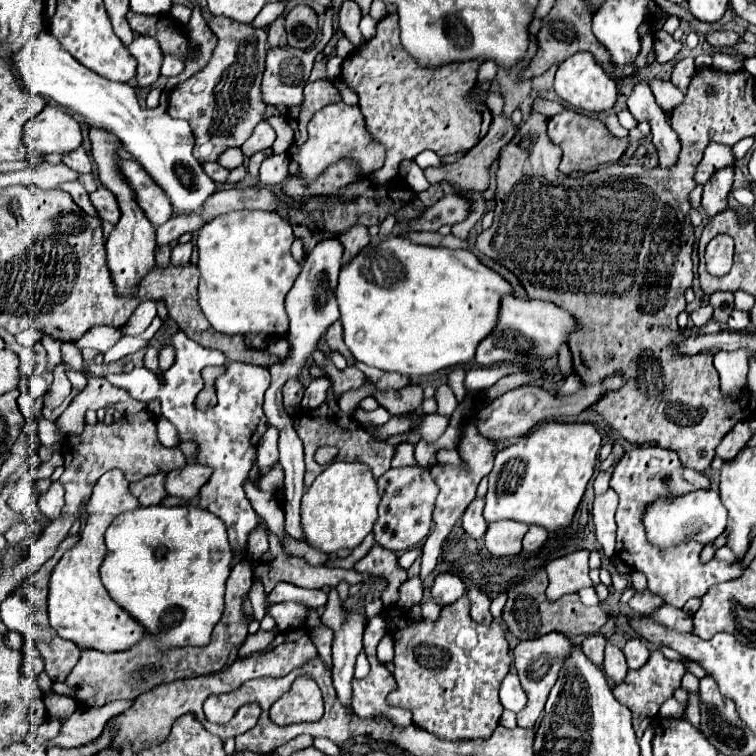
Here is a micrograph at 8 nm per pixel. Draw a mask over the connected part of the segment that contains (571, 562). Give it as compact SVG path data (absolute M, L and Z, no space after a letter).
M579 550L567 556L561 556L557 560L551 560L547 564L547 576L549 576L549 588L547 588L547 598L549 600L559 600L565 594L577 592L585 586L591 586L589 578L589 566L587 566L589 552Z

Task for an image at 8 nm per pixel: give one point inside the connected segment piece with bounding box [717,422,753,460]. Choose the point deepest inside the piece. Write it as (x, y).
(736, 439)

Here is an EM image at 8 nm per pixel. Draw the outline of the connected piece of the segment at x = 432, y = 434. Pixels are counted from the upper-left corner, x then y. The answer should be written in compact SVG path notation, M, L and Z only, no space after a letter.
M429 414L429 416L425 416L423 418L423 424L421 424L421 428L419 428L419 432L421 432L421 438L425 438L425 440L437 440L443 432L445 432L445 428L447 428L447 418L443 416L443 414Z

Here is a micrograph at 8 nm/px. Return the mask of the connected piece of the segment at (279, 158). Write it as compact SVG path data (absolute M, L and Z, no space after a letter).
M271 154L263 160L259 170L259 180L265 186L283 184L289 176L289 156L287 154Z

